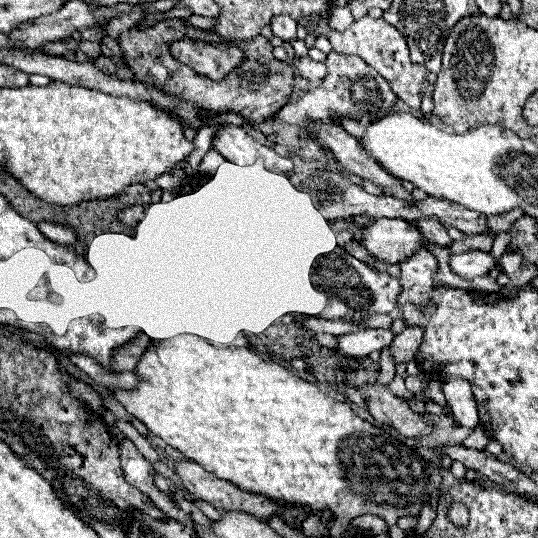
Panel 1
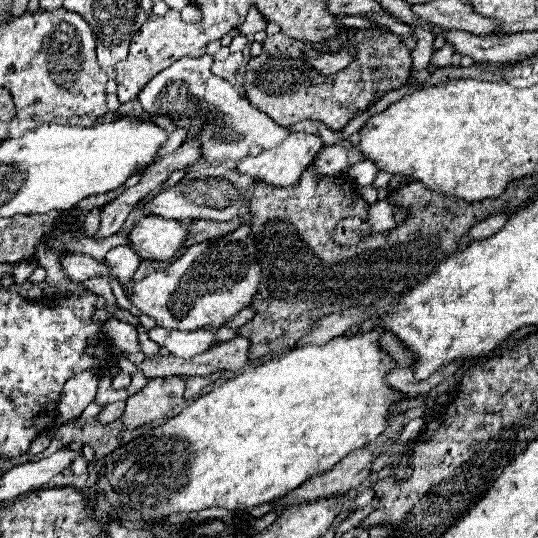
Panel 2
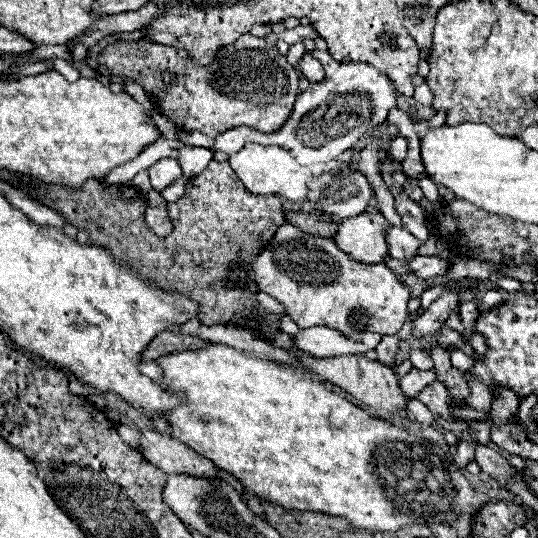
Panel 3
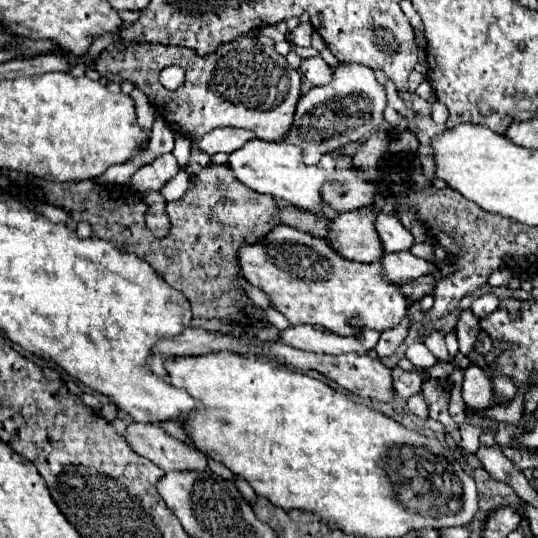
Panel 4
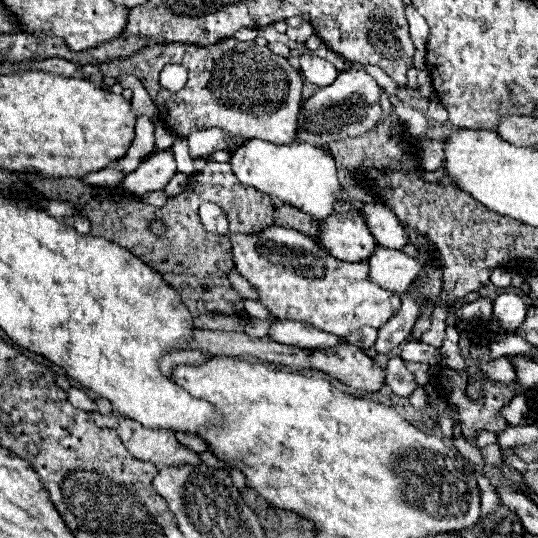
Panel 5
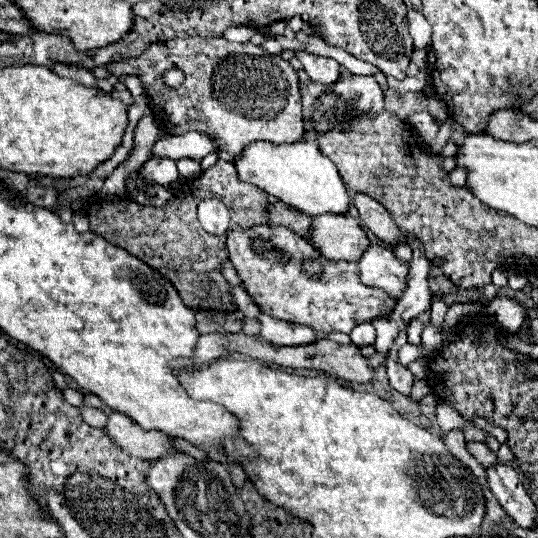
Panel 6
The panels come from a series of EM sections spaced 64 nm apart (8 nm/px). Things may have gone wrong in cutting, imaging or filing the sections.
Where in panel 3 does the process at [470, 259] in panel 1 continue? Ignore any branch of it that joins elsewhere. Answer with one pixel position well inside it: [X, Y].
[426, 268]

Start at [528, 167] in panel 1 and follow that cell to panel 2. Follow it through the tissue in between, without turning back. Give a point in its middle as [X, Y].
[55, 167]

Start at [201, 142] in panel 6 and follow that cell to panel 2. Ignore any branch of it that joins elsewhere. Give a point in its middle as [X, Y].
[210, 109]

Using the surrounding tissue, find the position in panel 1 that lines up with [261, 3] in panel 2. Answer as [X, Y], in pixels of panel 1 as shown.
[276, 3]

